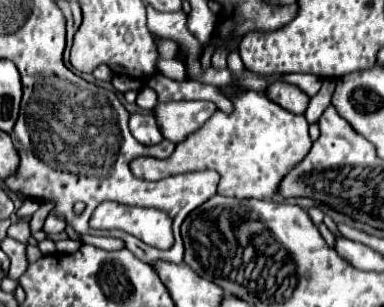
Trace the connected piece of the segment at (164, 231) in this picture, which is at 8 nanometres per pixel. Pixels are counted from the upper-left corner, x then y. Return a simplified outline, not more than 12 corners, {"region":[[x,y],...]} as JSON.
{"region":[[101,202],[92,229],[123,230],[159,250],[173,246],[157,208]]}

